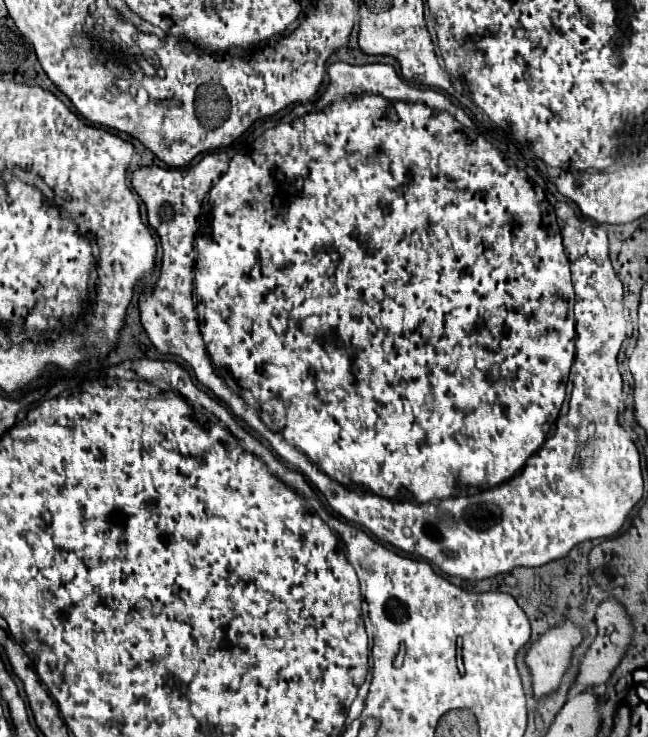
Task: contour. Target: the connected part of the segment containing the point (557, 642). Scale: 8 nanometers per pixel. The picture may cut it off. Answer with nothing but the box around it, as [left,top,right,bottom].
[525,622,583,698]

